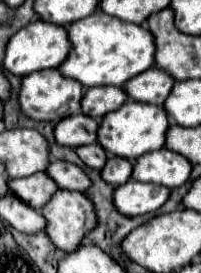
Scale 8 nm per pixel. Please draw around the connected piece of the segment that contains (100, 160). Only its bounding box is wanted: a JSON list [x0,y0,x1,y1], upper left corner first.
[75,143,107,169]

